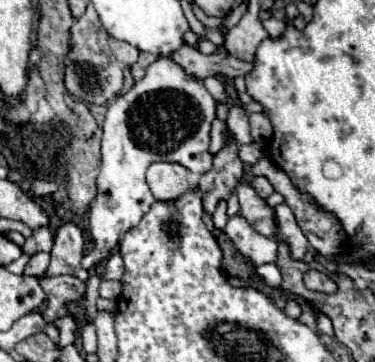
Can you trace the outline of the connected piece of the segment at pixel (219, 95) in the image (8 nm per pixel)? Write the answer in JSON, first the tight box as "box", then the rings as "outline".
{"box":[204,77,230,101],"outline":[[[206,77],[206,79],[204,79],[204,87],[210,91],[210,95],[212,95],[216,101],[230,101],[230,97],[224,93],[224,85],[222,85],[216,77]]]}

